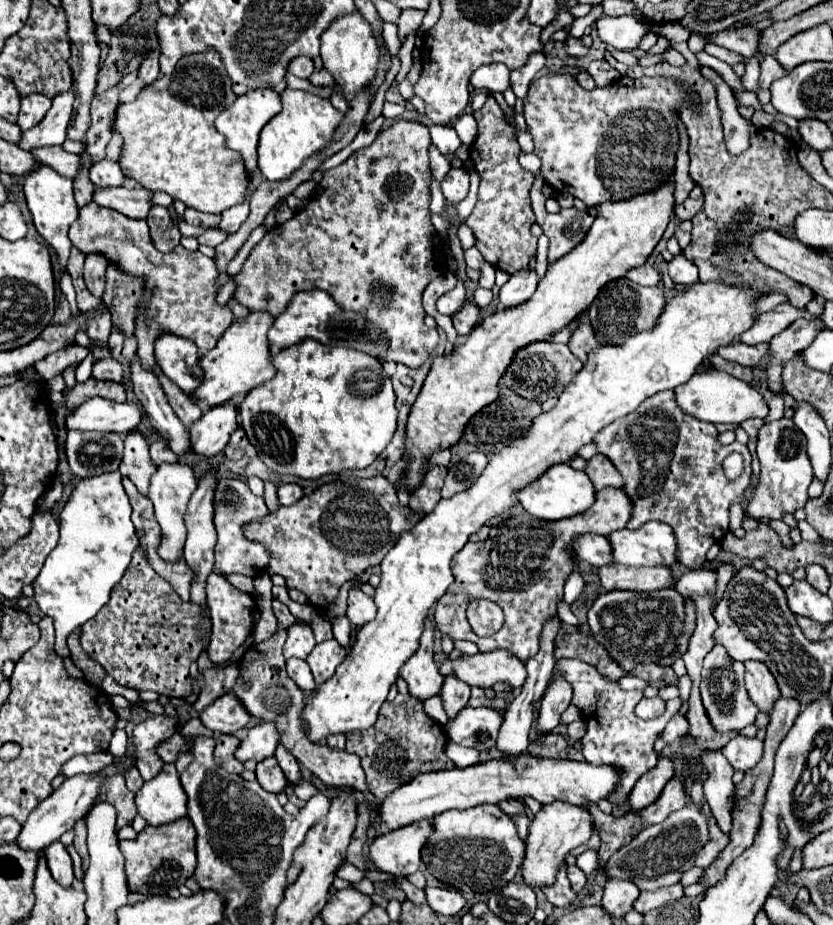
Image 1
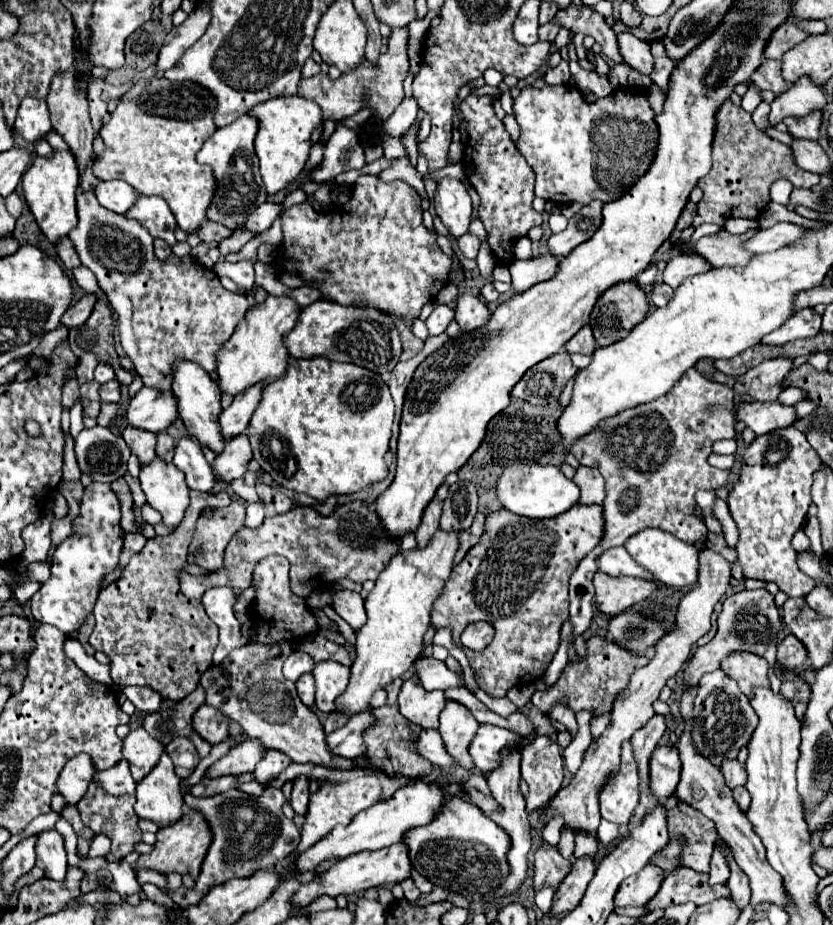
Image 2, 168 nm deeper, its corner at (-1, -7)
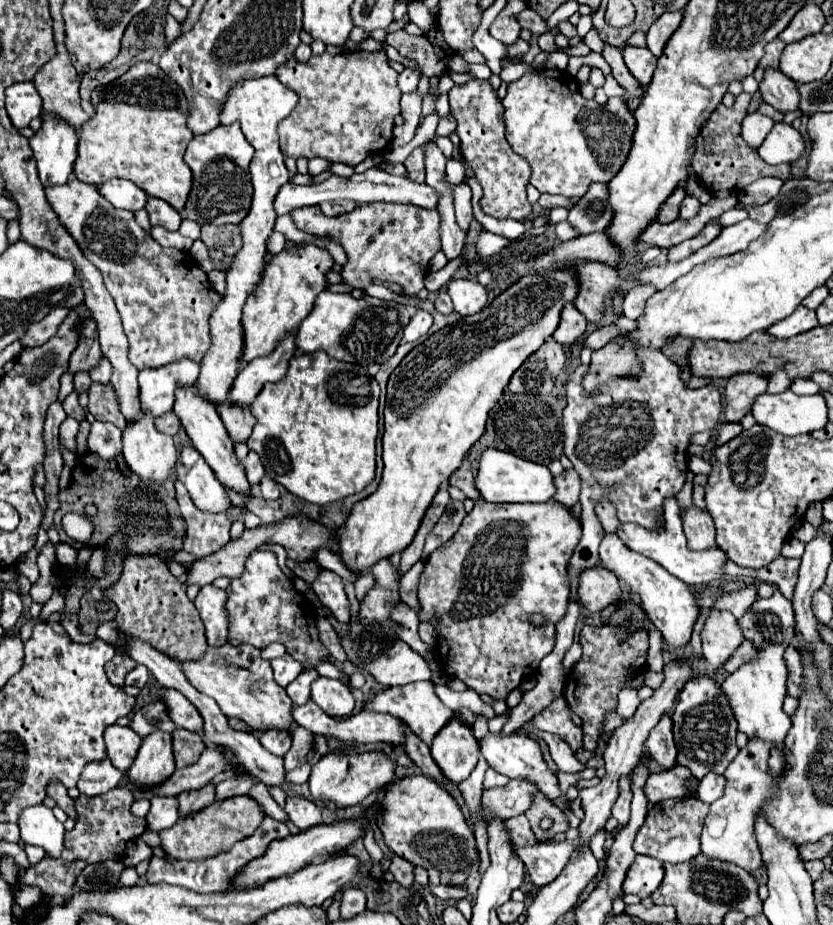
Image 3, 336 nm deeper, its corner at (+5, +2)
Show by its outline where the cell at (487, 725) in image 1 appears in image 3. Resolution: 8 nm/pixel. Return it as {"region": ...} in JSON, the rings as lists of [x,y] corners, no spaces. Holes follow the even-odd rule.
{"region":[[[501,731],[499,733],[487,733],[487,737],[481,739],[481,757],[489,763],[489,767],[493,767],[495,771],[507,775],[507,777],[525,777],[529,781],[533,781],[539,791],[543,791],[551,803],[555,803],[557,807],[565,807],[567,805],[567,797],[563,797],[559,793],[559,785],[557,785],[557,777],[553,775],[553,771],[547,767],[547,763],[543,761],[543,755],[541,755],[541,749],[539,749],[539,743],[529,737],[529,735],[521,735],[521,733],[511,733],[511,735],[503,735]]]}

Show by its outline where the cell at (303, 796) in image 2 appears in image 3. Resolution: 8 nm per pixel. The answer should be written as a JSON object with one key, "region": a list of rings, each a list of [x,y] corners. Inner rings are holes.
{"region":[[[301,795],[295,797],[287,797],[287,805],[285,805],[285,813],[289,815],[289,821],[293,821],[301,831],[323,823],[323,815],[321,809],[317,809],[313,805],[313,801],[307,801]]]}

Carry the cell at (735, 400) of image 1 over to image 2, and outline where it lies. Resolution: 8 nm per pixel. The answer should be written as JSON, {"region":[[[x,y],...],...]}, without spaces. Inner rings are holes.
{"region":[[[743,402],[733,410],[737,420],[743,420],[755,434],[767,434],[779,428],[793,426],[799,416],[795,406],[783,406],[781,402]]]}

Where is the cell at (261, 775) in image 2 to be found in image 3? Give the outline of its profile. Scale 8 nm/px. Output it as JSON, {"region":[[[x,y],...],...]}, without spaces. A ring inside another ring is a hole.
{"region":[[[269,731],[269,733],[261,733],[259,735],[259,743],[273,755],[283,757],[289,747],[291,747],[291,735],[289,733],[277,733],[277,731]]]}

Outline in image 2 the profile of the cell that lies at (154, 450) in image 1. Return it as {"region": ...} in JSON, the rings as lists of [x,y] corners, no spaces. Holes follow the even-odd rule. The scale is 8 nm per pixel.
{"region":[[[167,432],[157,434],[157,456],[163,460],[173,460],[173,450],[175,450],[175,438],[169,436]]]}

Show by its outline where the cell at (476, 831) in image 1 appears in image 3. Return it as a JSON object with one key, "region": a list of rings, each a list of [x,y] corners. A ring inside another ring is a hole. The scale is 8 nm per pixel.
{"region":[[[425,775],[405,777],[393,783],[379,803],[385,807],[385,813],[379,819],[379,829],[395,855],[405,857],[417,867],[435,869],[439,873],[457,873],[467,871],[469,865],[479,865],[481,857],[477,839],[463,809],[451,793],[439,787],[433,779]]]}

